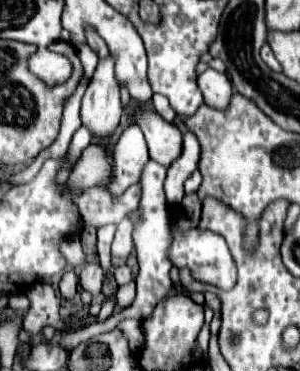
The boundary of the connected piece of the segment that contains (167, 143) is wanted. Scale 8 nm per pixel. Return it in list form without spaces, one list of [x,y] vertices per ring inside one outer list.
[[[131,106],[133,118],[145,134],[149,156],[163,166],[171,166],[183,150],[183,134],[175,124],[165,122],[157,112],[149,112],[147,108]]]

